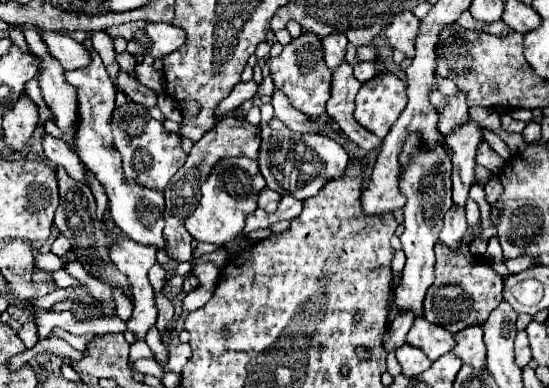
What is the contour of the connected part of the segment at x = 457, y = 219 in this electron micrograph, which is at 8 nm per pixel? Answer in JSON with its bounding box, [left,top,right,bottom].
[440,206,468,250]

